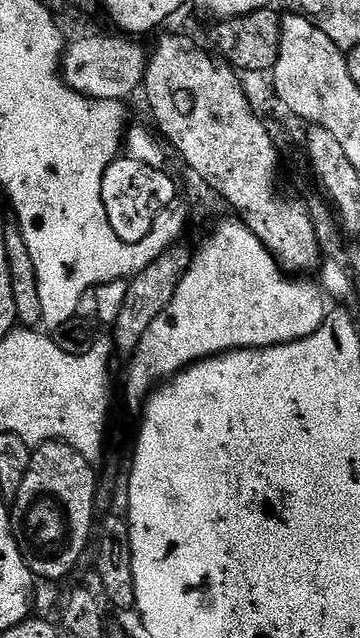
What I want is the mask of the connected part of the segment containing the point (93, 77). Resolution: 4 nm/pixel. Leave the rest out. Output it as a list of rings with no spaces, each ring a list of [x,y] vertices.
[[[94,34],[91,38],[78,38],[74,43],[65,47],[62,55],[60,77],[66,81],[66,86],[77,94],[83,94],[96,100],[116,100],[122,102],[129,94],[139,93],[146,76],[147,47],[142,47],[138,40],[129,40],[124,36],[105,38],[102,34]]]

